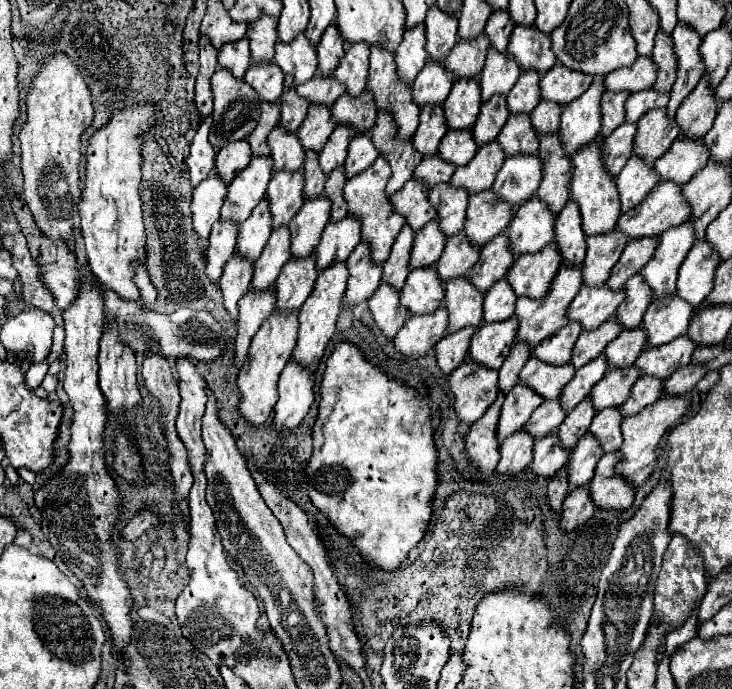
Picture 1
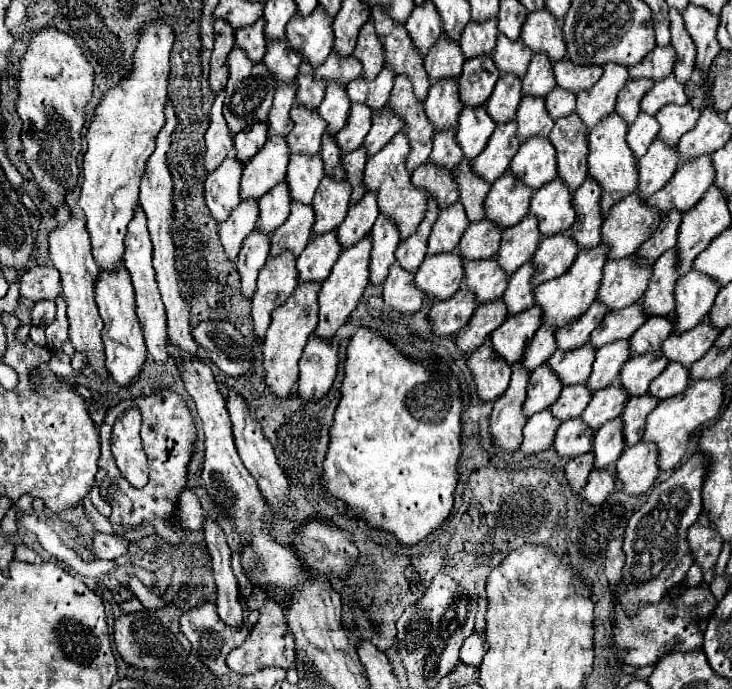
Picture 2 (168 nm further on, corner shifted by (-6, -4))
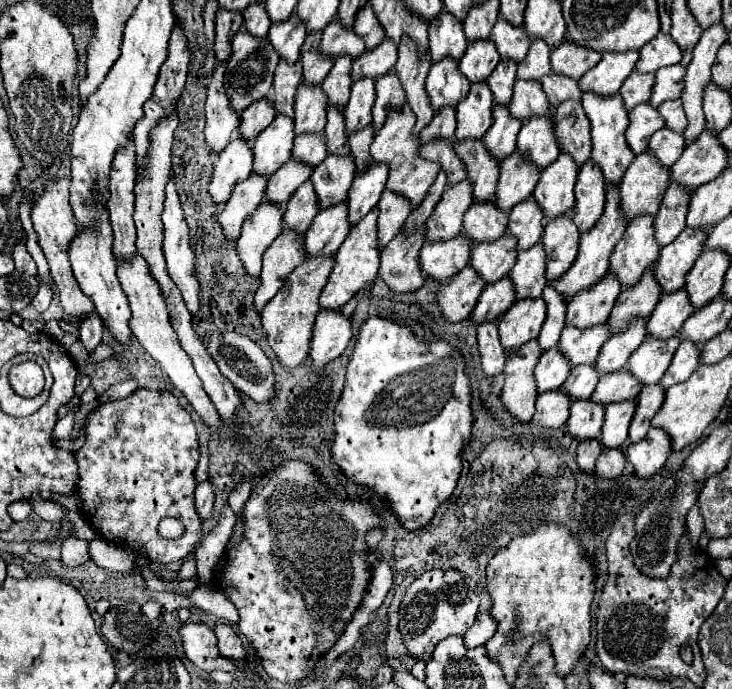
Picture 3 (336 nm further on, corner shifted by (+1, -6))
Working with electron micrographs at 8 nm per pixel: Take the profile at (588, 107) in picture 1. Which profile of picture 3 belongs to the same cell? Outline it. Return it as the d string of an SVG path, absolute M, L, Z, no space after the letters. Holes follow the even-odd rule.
M628 50L622 54L614 54L614 52L602 54L602 60L580 78L580 90L596 92L600 96L616 94L622 82L636 68L638 58L640 54L636 50Z

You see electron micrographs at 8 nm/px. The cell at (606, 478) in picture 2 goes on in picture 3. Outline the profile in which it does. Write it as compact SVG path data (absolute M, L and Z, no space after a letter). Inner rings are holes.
M610 448L610 450L602 450L598 462L596 462L596 474L604 476L604 478L616 478L622 474L626 464L626 454L622 448Z

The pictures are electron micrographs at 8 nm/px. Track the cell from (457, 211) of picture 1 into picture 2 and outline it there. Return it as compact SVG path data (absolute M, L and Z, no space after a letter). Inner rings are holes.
M461 160L461 164L451 174L453 174L453 180L459 184L459 196L461 196L459 202L463 204L469 222L483 220L485 218L483 200L491 186L471 172L469 160Z

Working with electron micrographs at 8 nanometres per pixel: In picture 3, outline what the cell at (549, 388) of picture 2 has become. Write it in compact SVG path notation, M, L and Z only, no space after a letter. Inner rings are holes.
M558 346L546 350L534 372L536 382L538 382L538 392L560 388L566 382L570 370L572 370L572 366L570 366L570 362L566 362L566 358L558 350Z

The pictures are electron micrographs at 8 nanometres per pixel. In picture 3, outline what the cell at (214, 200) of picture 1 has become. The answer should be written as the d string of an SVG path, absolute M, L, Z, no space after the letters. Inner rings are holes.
M238 132L232 136L228 146L218 154L214 164L214 174L210 182L210 196L216 204L226 204L232 188L246 180L252 172L254 164L254 148L252 142L242 138Z

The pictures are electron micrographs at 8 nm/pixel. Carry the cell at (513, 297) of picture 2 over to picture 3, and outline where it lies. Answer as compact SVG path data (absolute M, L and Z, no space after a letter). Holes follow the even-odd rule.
M542 242L518 252L518 260L510 270L516 286L516 298L538 298L546 286L546 252Z

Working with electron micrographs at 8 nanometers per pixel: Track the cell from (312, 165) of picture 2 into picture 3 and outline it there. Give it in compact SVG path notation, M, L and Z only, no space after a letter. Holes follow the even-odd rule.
M318 132L318 134L298 134L296 142L294 142L292 156L296 160L304 160L304 162L308 162L312 166L320 164L328 156L324 132Z

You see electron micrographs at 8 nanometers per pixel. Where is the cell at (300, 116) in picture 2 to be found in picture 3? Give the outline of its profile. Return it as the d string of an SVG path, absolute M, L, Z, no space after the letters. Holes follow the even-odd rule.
M302 82L298 86L296 104L294 104L296 134L322 132L326 126L326 106L328 106L328 100L322 86Z

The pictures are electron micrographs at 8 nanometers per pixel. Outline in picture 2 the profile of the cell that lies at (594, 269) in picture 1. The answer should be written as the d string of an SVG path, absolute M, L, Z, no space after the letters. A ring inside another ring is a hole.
M637 192L615 204L601 226L601 244L609 248L607 258L621 260L635 254L651 232L655 232L659 220L657 212L649 212L645 202L637 200Z

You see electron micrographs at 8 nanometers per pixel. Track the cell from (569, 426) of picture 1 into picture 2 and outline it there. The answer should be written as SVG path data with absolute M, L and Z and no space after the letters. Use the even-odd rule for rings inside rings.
M617 384L597 390L591 396L591 402L587 404L585 412L581 414L581 420L587 424L591 432L597 432L603 424L615 420L621 414L621 404L625 404L627 398L629 396L625 396L625 390Z

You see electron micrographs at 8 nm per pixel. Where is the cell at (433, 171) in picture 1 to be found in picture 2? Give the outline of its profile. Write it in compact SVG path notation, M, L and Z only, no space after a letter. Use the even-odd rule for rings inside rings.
M455 130L433 136L433 152L429 156L429 162L435 166L445 166L447 170L453 170L461 162L461 148L457 148Z

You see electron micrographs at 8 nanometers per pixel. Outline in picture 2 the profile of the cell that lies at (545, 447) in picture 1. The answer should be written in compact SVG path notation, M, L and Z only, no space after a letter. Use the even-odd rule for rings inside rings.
M573 418L573 420L563 422L557 428L553 448L555 448L557 456L561 456L565 460L573 460L573 458L589 452L589 440L591 440L589 428L585 428L585 424L581 424L581 418Z

